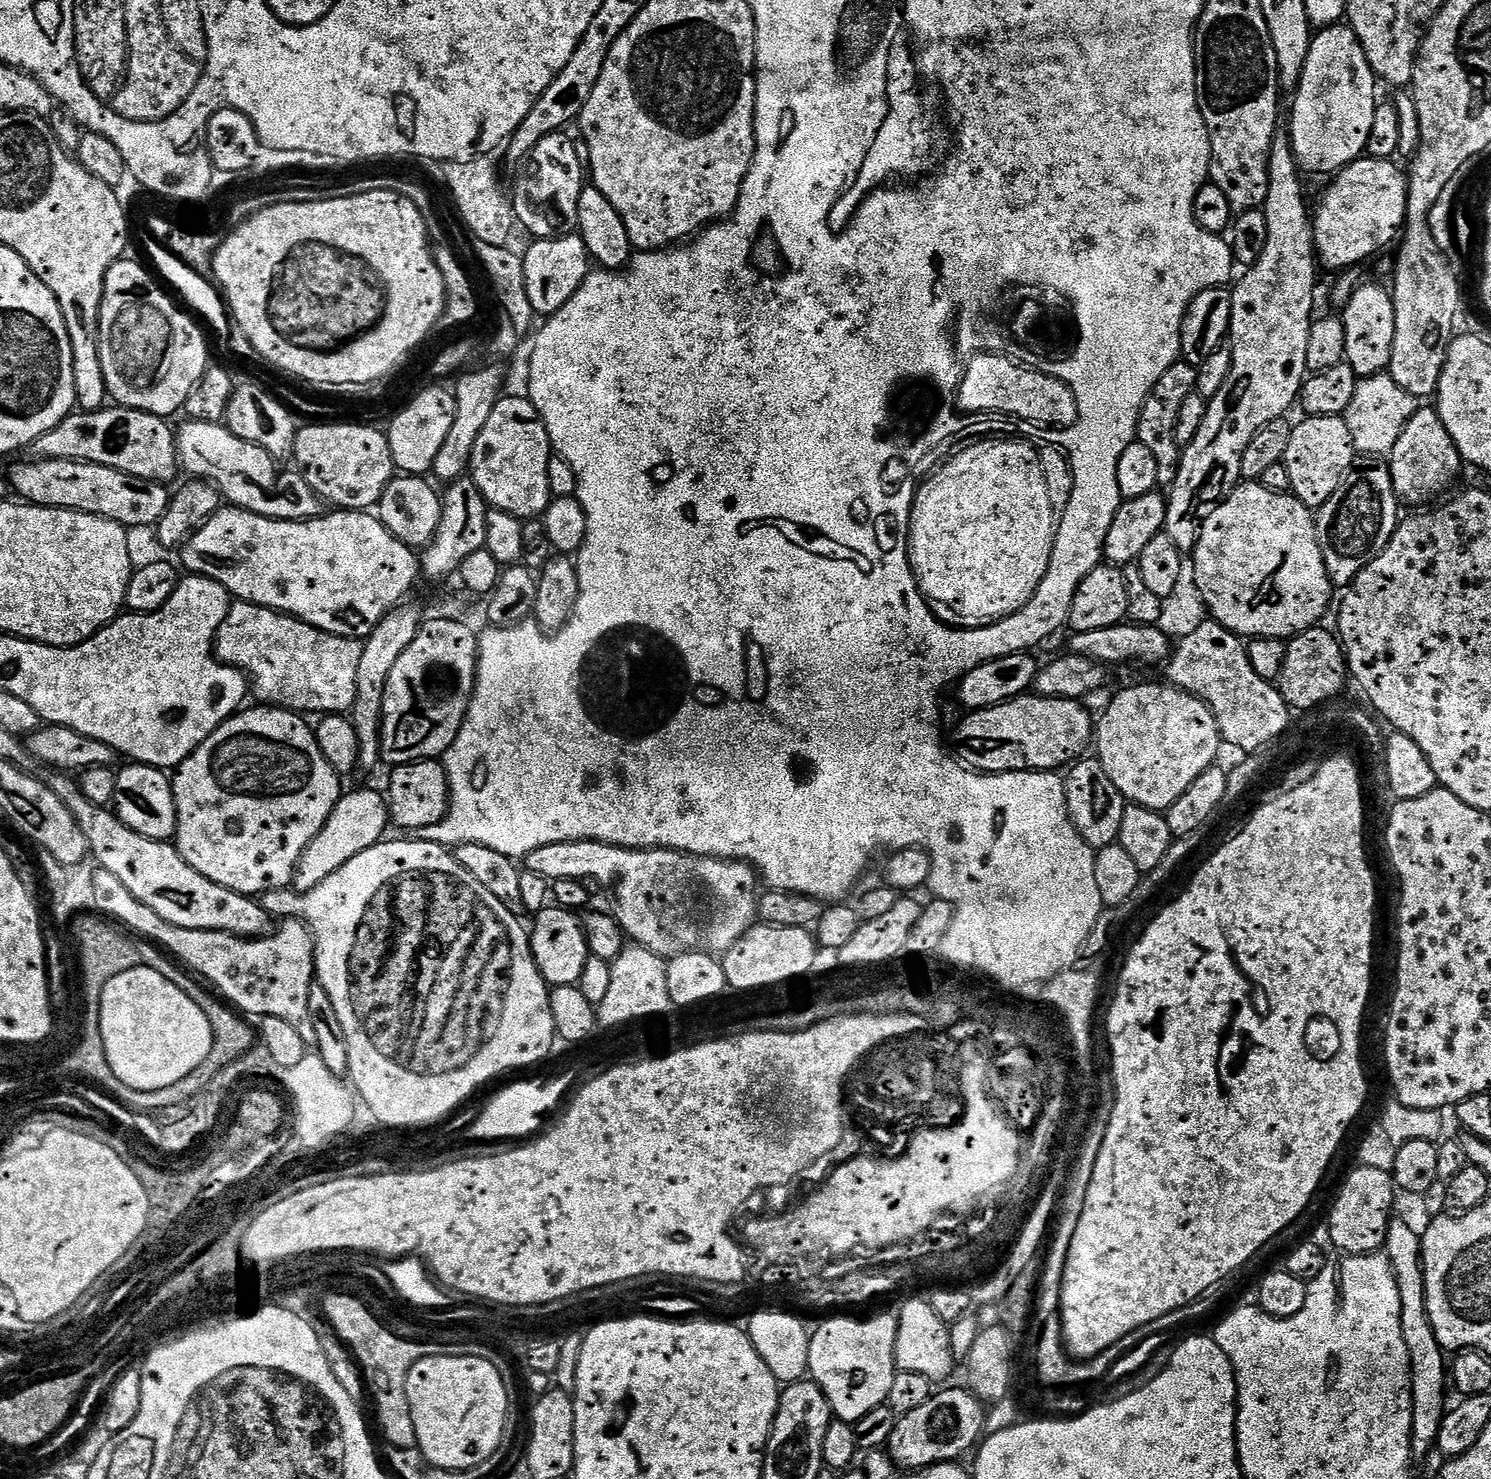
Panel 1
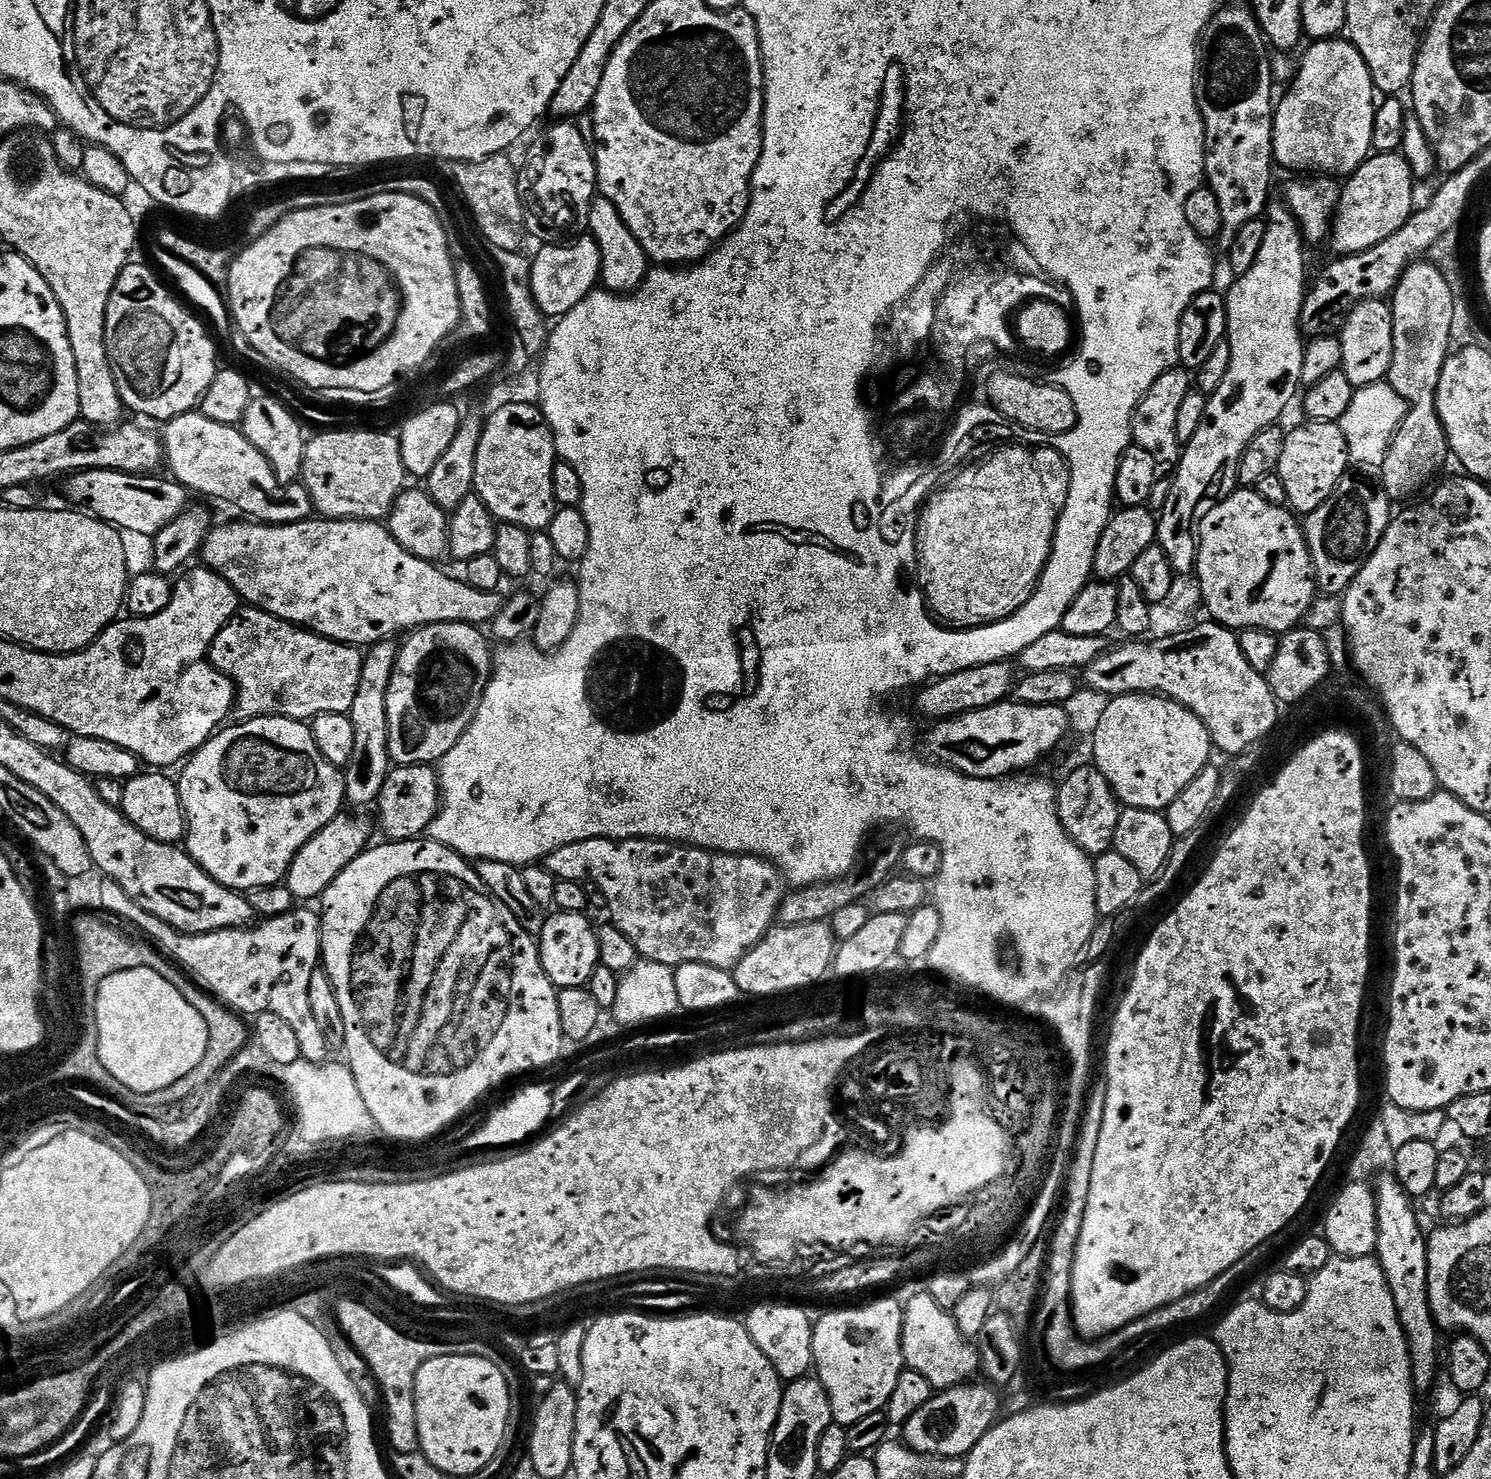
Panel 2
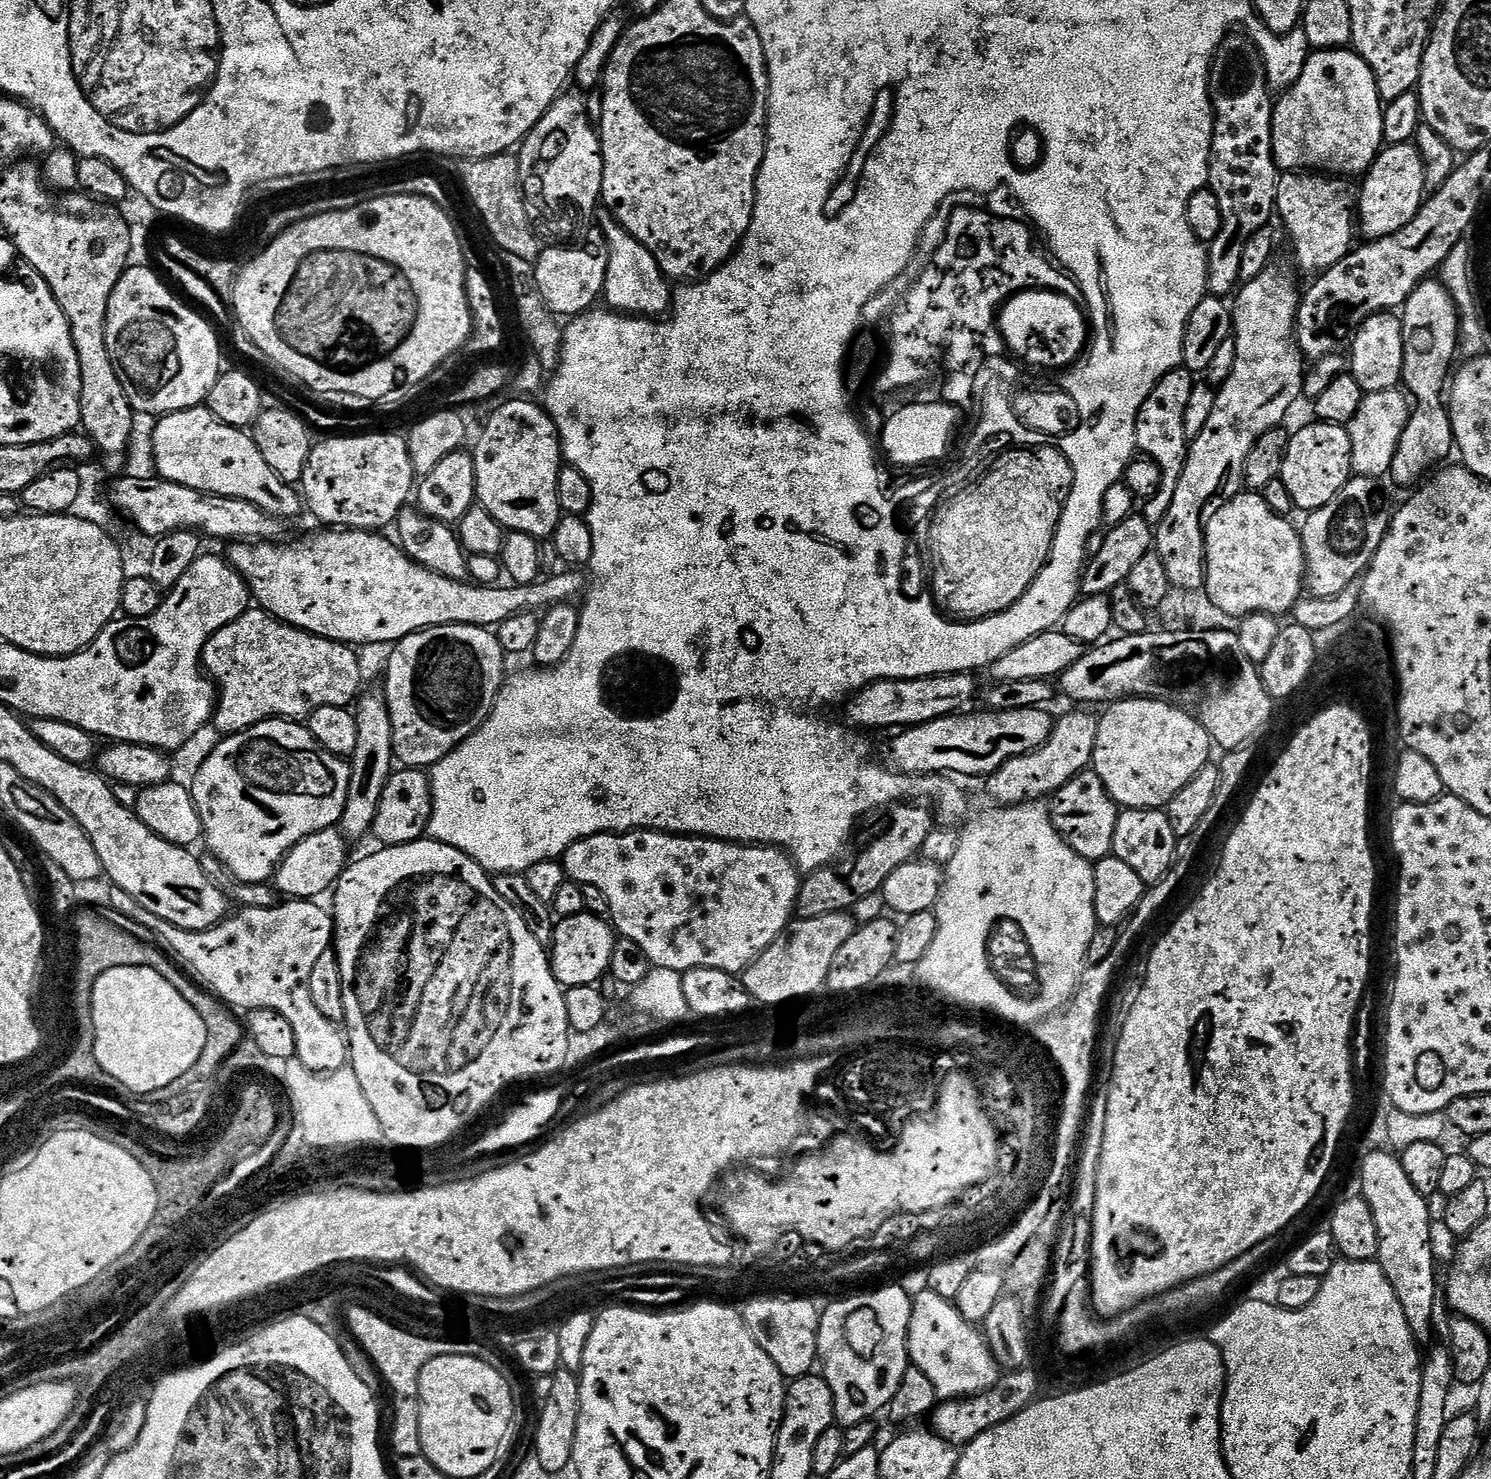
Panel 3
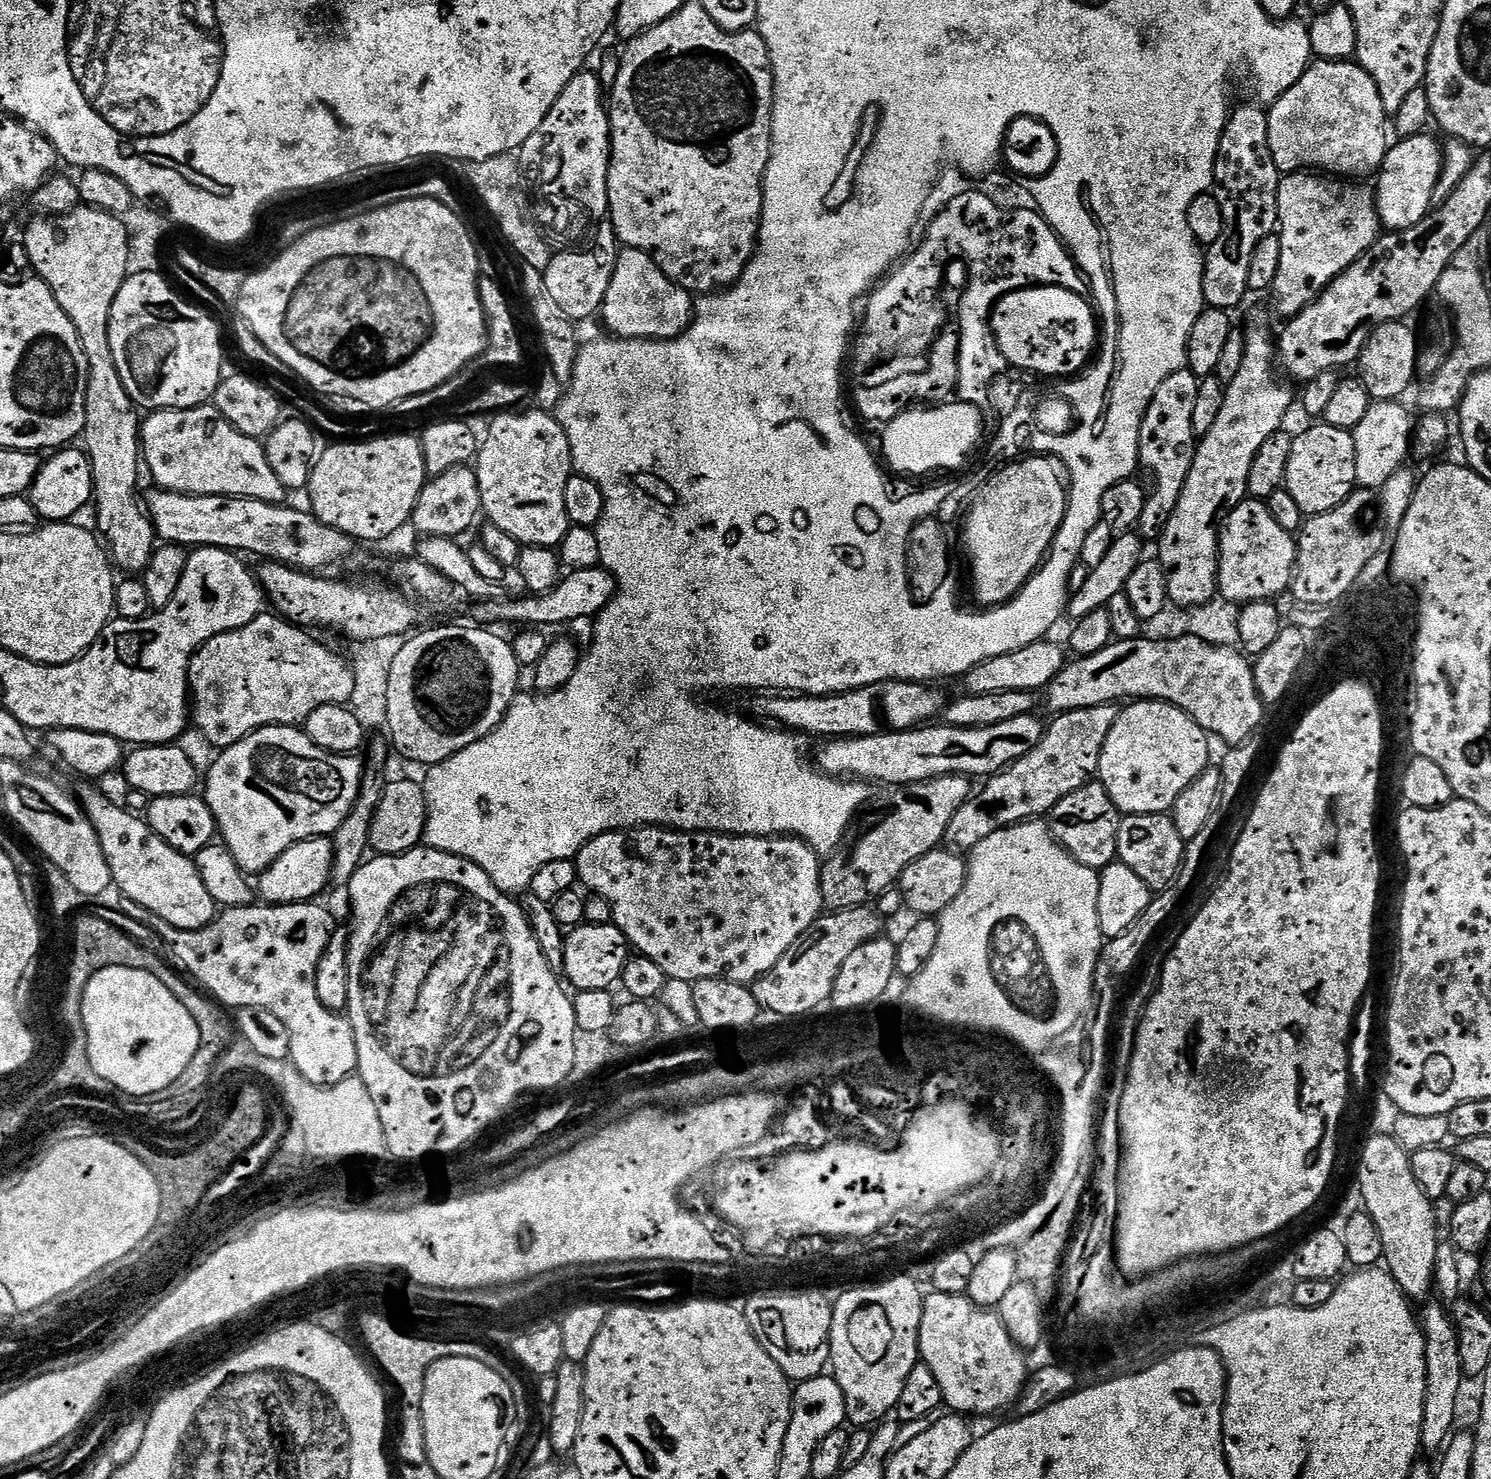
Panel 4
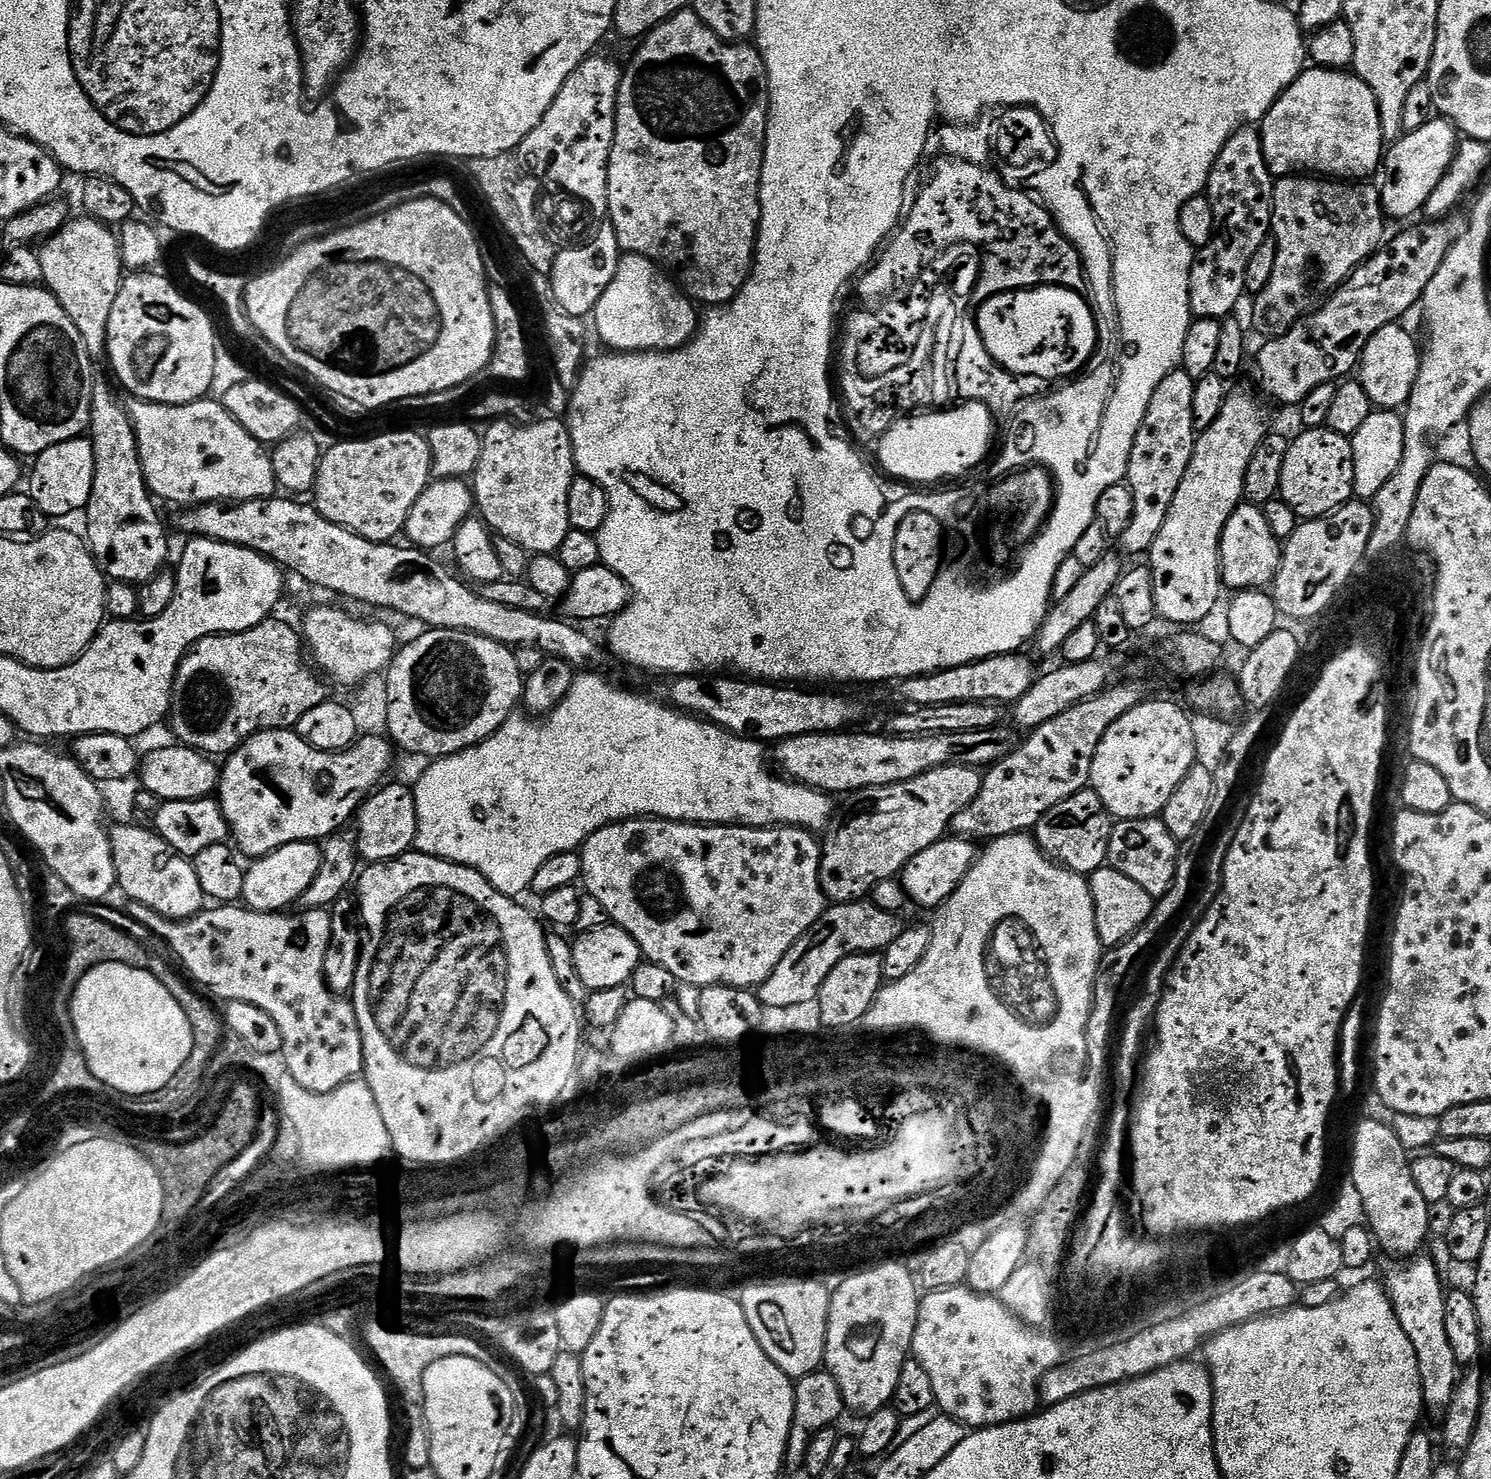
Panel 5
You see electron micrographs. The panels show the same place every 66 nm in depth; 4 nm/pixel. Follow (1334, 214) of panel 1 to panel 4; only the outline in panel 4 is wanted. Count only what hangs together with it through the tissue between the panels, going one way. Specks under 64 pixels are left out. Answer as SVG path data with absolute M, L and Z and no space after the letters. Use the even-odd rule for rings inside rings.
M1428 135L1411 136L1405 140L1397 139L1384 153L1384 162L1378 169L1380 181L1374 184L1374 191L1376 194L1376 215L1380 217L1380 223L1385 229L1399 230L1420 224L1422 218L1428 215L1433 207L1432 198L1437 195L1435 184L1444 168L1445 153L1442 151L1441 142L1439 144L1434 137Z

